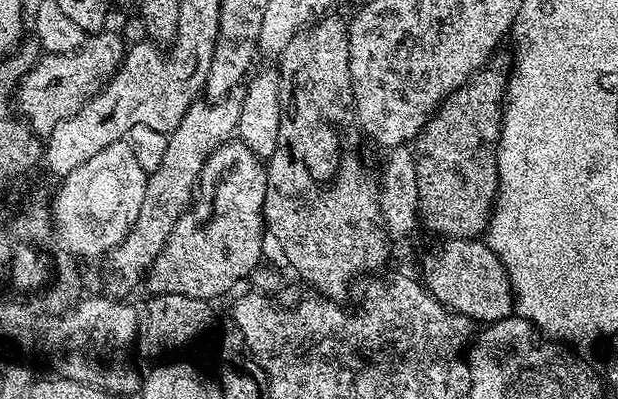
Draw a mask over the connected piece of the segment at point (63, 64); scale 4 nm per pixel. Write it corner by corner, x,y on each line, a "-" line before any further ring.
111,32
97,33
84,40
76,53
40,56
23,76
17,90
17,109
32,133
46,135
53,131
53,127
57,127
57,123
69,119
69,115
77,115
85,102
97,96
119,70
123,64
125,44
118,32

